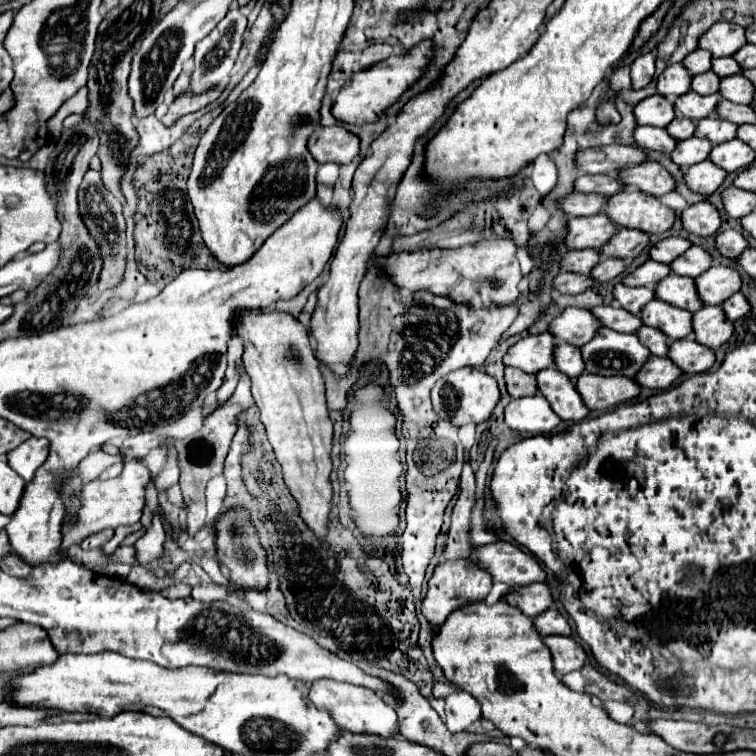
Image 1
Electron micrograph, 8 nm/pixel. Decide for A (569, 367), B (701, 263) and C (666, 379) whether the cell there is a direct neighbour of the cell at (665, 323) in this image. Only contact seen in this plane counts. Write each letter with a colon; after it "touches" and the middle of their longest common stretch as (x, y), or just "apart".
A: apart
B: apart
C: apart

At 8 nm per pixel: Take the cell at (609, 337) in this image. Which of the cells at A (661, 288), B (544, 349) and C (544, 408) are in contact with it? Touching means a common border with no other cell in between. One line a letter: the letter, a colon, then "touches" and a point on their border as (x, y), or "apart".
A: apart
B: apart
C: apart

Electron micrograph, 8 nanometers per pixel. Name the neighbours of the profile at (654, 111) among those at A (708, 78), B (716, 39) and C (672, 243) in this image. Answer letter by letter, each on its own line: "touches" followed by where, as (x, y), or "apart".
A: apart
B: apart
C: apart

